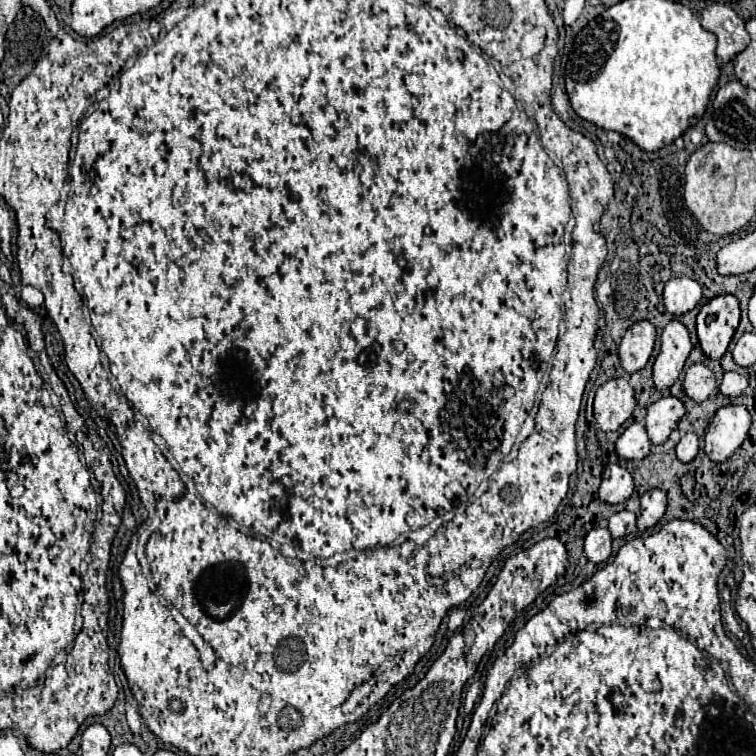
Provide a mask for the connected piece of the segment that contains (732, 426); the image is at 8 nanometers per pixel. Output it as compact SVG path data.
M744 405L720 407L712 425L706 429L704 451L712 461L726 461L746 439L752 415Z

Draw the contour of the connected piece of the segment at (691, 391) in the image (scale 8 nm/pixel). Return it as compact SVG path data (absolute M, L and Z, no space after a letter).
M694 363L688 367L686 377L684 377L684 393L702 403L706 401L714 391L716 391L716 375L712 369L708 369L704 363Z

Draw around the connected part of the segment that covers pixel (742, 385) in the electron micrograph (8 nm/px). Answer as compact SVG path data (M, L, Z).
M726 371L720 381L720 393L730 395L730 397L742 395L746 391L746 387L748 387L748 377L744 377L736 371Z

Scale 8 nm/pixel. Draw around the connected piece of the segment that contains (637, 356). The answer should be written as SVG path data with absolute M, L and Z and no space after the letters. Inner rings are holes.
M650 321L634 323L618 345L618 355L620 355L622 367L628 373L640 371L648 363L648 359L654 351L654 341L656 341L656 329Z

